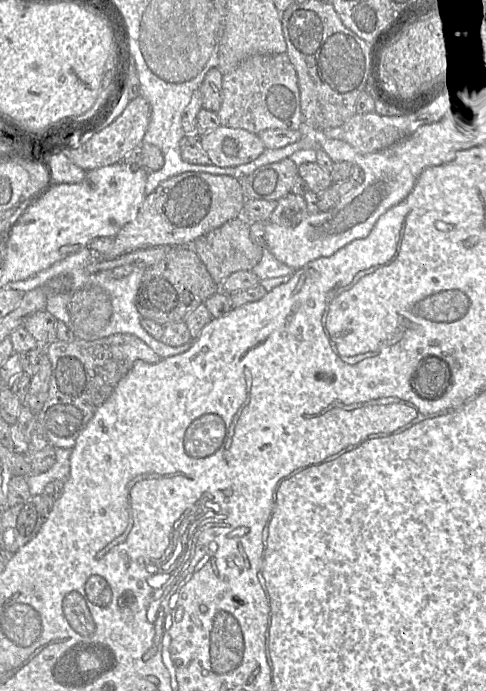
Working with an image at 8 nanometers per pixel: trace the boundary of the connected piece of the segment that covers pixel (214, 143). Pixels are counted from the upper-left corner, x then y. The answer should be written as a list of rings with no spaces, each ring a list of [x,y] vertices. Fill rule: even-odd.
[[[221,125],[201,135],[200,141],[210,163],[218,167],[248,163],[266,149],[257,134]]]

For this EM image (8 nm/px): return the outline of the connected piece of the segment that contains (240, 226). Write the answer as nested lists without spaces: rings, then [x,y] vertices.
[[[236,217],[226,222],[204,236],[199,237],[191,244],[213,280],[218,284],[221,284],[224,279],[234,272],[252,270],[260,261],[263,253],[263,248],[251,240],[249,223],[242,217]]]

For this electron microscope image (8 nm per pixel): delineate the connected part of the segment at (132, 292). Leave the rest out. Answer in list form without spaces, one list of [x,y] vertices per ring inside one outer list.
[[[88,247],[65,257],[45,270],[20,281],[9,283],[4,288],[26,293],[42,286],[56,277],[68,277],[69,289],[50,297],[45,311],[58,321],[64,322],[74,334],[74,339],[95,341],[114,334],[131,334],[147,344],[161,359],[181,354],[192,346],[192,341],[173,347],[153,338],[141,326],[142,316],[136,307],[136,296],[144,271],[150,266],[125,266],[115,270],[87,271],[87,266],[95,260],[95,253]]]

